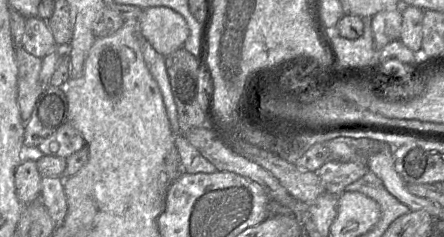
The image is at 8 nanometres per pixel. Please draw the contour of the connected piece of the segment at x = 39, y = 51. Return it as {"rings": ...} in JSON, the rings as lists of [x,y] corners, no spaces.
{"rings":[[[38,17],[25,18],[22,46],[29,54],[40,59],[57,48],[47,21]]]}

